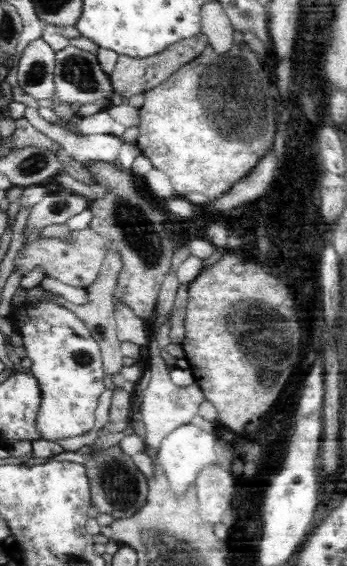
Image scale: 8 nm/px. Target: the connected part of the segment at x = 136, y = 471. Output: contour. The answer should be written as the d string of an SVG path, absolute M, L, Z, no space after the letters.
M96 442L93 443L91 448L88 448L88 454L84 455L83 463L89 480L91 504L98 510L99 514L110 514L114 520L128 520L148 505L152 478L148 478L144 474L144 471L136 465L136 459L124 451L124 447L120 446L120 442L100 443L99 447L96 447Z

